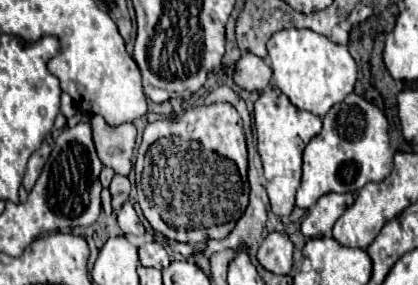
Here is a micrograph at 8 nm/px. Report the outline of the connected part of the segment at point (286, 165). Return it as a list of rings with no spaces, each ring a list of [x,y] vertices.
[[[280,88],[262,92],[254,104],[254,124],[258,138],[258,154],[264,166],[264,178],[268,180],[266,190],[272,204],[272,212],[278,216],[288,216],[294,208],[294,196],[300,186],[302,174],[302,152],[304,146],[322,130],[322,120],[306,110],[300,110],[284,98]]]

